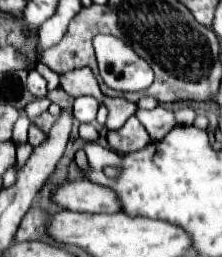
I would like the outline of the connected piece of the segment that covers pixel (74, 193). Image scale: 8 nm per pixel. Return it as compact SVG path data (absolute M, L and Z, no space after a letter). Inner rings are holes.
M67 180L51 194L51 202L75 212L119 212L121 204L113 190L93 184L89 180Z

